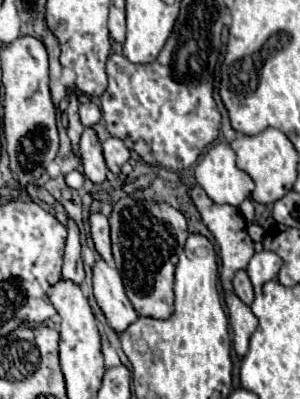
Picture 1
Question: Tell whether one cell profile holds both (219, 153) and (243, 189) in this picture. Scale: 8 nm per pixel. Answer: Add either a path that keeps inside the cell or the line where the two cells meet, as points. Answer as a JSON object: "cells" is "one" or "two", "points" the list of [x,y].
{"cells":"one","points":[[228,158],[235,173]]}

